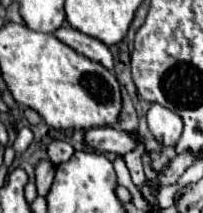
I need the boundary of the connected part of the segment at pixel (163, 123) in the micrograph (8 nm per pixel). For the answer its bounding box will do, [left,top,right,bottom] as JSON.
[147,103,183,147]

